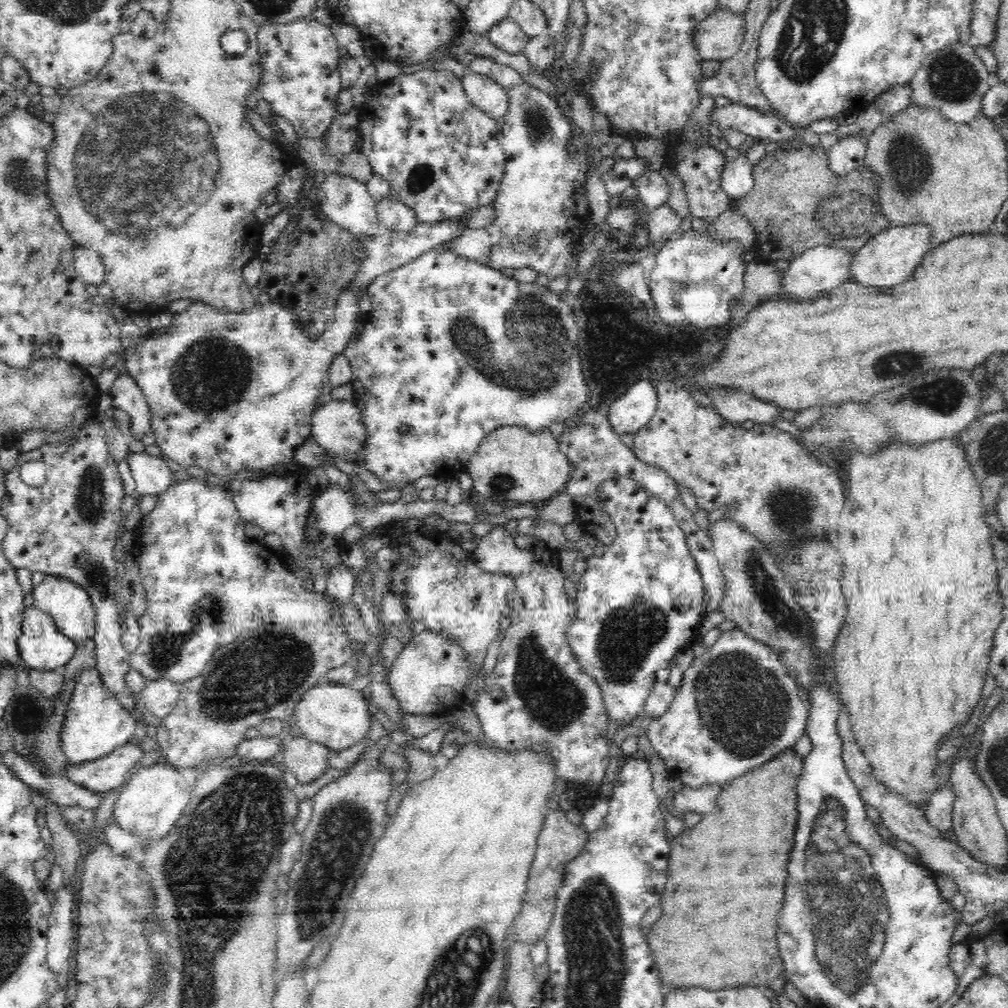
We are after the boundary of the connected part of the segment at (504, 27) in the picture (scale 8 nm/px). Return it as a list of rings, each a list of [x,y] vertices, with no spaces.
[[[510,17],[497,22],[485,35],[500,51],[508,54],[522,53],[526,43],[531,39]]]

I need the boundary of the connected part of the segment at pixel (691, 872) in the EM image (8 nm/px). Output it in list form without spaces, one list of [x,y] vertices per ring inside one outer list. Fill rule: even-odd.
[[[792,746],[778,757],[735,778],[720,790],[716,810],[704,816],[696,828],[671,842],[668,884],[662,894],[662,918],[648,936],[650,952],[660,968],[662,982],[706,990],[740,985],[769,987],[782,994],[778,1002],[791,1006],[783,995],[787,977],[777,946],[776,918],[784,902],[786,866],[800,816],[797,812],[797,782],[804,758]]]

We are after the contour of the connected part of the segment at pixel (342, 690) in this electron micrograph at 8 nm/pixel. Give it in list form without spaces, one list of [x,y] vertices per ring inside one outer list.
[[[326,681],[311,688],[302,697],[295,706],[292,721],[298,726],[300,734],[312,742],[319,742],[331,751],[344,750],[367,736],[370,730],[370,709],[371,706],[364,699],[361,690]]]

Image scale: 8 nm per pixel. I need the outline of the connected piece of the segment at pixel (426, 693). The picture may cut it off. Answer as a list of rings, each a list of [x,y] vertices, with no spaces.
[[[418,629],[391,666],[389,685],[400,708],[408,714],[445,715],[462,700],[464,686],[474,677],[474,669],[462,647],[453,639]]]

